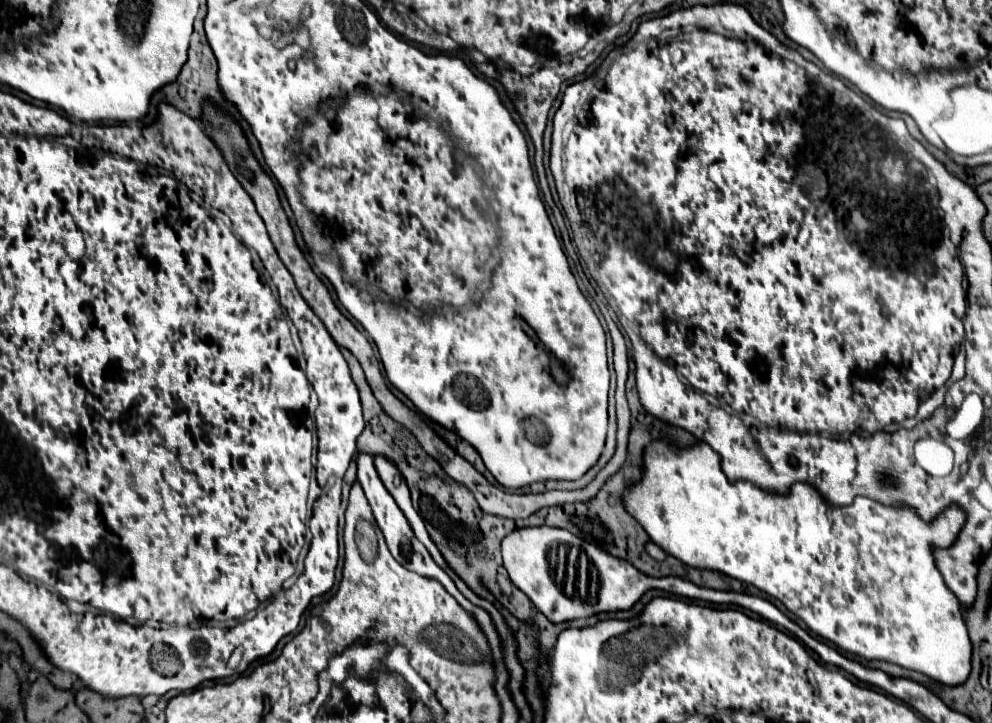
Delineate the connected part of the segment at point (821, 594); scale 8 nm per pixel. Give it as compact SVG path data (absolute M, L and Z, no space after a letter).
M652 442L648 446L648 452L644 454L644 474L642 480L636 486L628 488L630 492L624 492L624 506L626 510L644 526L644 530L650 534L650 540L654 544L658 544L660 548L664 548L666 554L676 556L678 560L682 560L688 566L694 568L708 568L708 570L718 570L722 574L728 574L740 582L752 584L758 590L766 592L768 596L780 600L792 614L796 614L812 632L816 632L818 636L822 636L824 640L830 640L832 644L836 644L838 648L858 654L866 660L884 660L884 662L892 662L892 664L900 664L908 670L916 670L922 672L946 686L956 686L962 684L968 674L970 674L970 656L972 656L972 646L970 646L970 638L966 632L966 624L962 618L962 606L960 602L952 596L952 592L948 590L948 586L944 584L936 564L934 564L934 556L932 556L932 544L946 548L950 546L962 524L964 524L964 512L958 506L948 508L946 512L942 512L938 516L938 520L930 526L928 522L920 520L910 508L906 506L896 506L896 508L886 508L880 502L874 502L870 498L862 498L858 496L854 500L854 504L850 506L830 506L812 486L808 488L808 484L794 484L790 494L786 496L778 496L778 494L768 494L760 488L756 488L752 482L740 480L740 482L730 482L726 478L726 474L720 468L720 456L708 448L708 444L698 442L694 448L686 448L686 450L678 450L674 446L666 446L664 442L656 444Z

